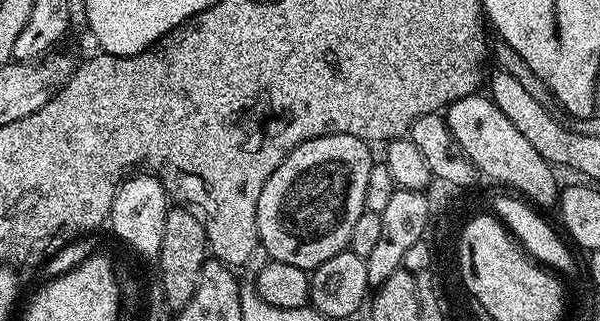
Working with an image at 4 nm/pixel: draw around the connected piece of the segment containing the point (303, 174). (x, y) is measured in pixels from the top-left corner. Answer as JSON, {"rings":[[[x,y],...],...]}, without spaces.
{"rings":[[[322,135],[305,141],[277,165],[273,177],[265,181],[257,201],[257,229],[262,250],[271,259],[297,265],[308,273],[321,261],[348,250],[353,225],[367,210],[365,188],[369,186],[372,148],[348,135]]]}

